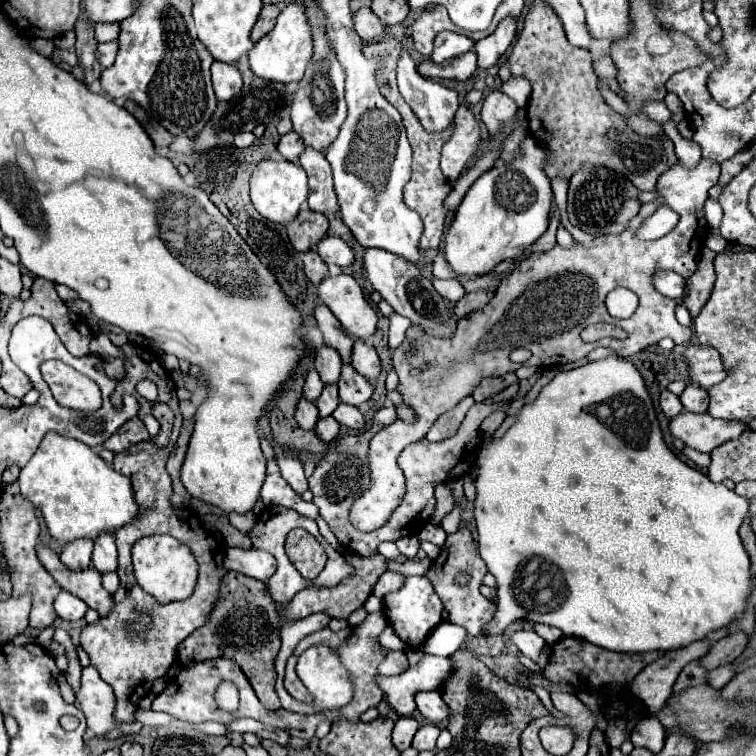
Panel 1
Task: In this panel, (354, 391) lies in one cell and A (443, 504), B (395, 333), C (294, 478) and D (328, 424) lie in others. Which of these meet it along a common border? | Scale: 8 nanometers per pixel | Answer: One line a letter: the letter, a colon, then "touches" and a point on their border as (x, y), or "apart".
A: apart
B: apart
C: apart
D: apart

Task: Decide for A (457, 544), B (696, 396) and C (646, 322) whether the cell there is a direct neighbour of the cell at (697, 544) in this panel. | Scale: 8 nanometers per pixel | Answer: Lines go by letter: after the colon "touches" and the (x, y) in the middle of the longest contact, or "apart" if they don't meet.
A: touches (480, 557)
B: apart
C: touches (622, 356)

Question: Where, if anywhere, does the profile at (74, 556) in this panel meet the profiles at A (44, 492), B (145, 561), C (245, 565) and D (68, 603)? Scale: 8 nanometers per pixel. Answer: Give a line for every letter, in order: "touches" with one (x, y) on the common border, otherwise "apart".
A: touches (77, 539)
B: apart
C: apart
D: apart

